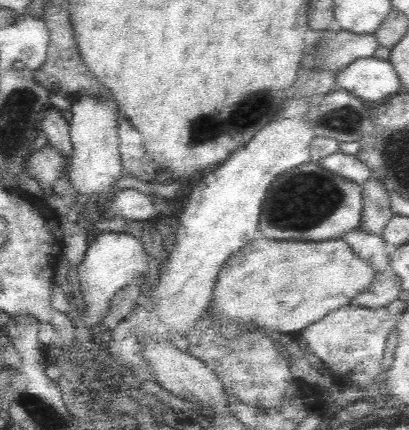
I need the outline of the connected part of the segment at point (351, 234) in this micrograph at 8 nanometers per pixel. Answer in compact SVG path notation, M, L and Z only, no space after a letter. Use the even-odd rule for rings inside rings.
M357 228L350 230L342 237L354 254L374 266L376 273L384 272L390 266L390 256L387 255L385 242L381 235L367 233Z

